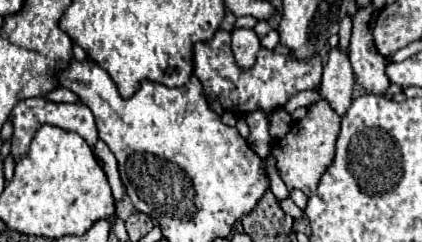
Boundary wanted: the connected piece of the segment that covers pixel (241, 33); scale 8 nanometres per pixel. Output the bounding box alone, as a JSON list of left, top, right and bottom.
[232,29,260,69]

